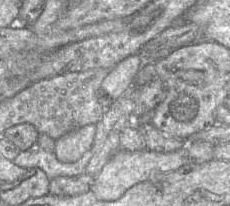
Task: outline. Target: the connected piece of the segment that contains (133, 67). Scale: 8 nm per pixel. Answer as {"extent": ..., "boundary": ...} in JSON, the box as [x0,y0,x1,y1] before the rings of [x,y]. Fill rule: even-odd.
{"extent":[100,54,141,100],"boundary":[[[138,54],[125,58],[108,73],[100,88],[113,100],[119,98],[133,85],[140,67],[141,60]]]}

